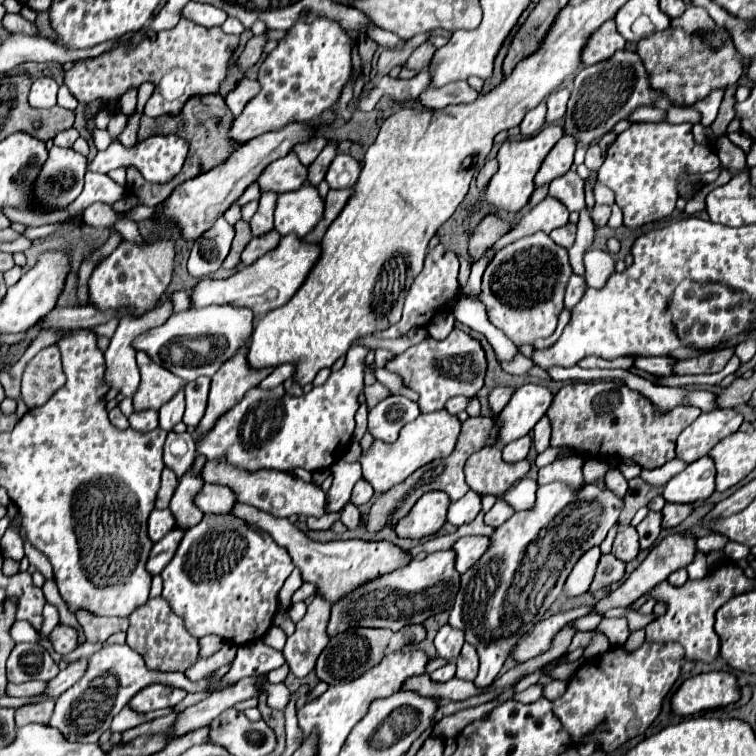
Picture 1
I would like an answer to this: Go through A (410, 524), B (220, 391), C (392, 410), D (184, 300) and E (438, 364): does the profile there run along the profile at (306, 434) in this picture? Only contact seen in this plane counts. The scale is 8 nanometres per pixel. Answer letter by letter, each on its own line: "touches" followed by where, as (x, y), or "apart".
A: apart
B: touches (227, 410)
C: touches (405, 396)
D: apart
E: touches (403, 382)

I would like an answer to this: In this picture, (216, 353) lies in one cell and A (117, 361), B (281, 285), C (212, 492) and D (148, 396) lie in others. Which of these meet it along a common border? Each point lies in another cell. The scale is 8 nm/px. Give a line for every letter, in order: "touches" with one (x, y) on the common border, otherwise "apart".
A: touches (148, 330)
B: touches (226, 304)
C: apart
D: touches (161, 366)

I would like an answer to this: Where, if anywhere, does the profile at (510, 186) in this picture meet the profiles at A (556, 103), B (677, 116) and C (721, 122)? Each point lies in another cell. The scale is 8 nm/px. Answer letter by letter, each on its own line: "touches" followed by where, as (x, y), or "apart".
A: touches (552, 123)
B: apart
C: apart

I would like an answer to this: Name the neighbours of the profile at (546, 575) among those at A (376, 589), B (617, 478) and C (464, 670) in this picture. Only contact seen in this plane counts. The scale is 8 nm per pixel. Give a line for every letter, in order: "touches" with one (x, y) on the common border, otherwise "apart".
A: touches (457, 592)
B: touches (614, 491)
C: touches (478, 657)

